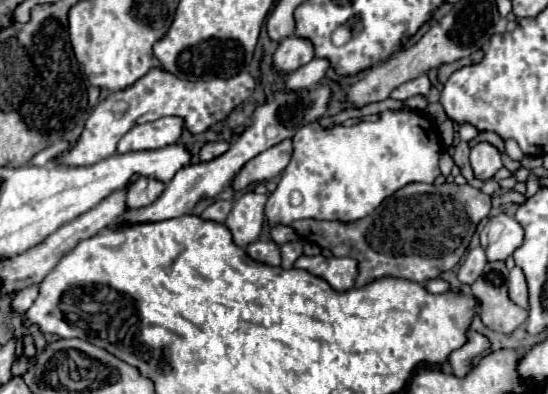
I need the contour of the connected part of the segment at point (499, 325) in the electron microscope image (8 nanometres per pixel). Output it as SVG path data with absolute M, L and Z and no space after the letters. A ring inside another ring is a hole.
M504 261L486 263L484 273L470 285L482 323L500 333L512 333L528 319L528 311L514 305L506 293L506 273Z

